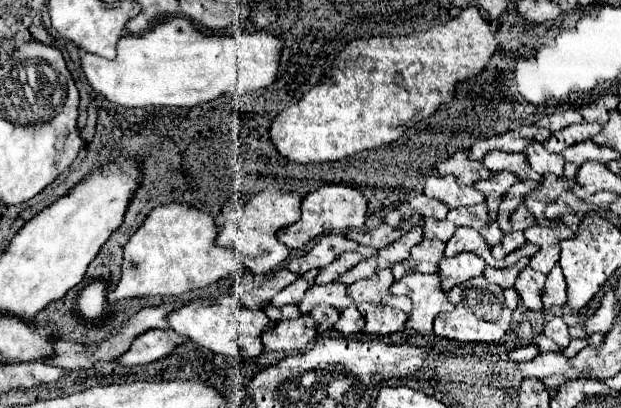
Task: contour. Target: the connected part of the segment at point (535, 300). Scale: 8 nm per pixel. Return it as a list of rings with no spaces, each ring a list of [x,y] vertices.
[[[526,267],[526,269],[522,269],[522,273],[518,275],[518,279],[514,283],[514,289],[518,291],[524,307],[528,307],[536,313],[540,313],[544,309],[544,305],[542,305],[544,281],[546,281],[544,273],[538,273],[532,267]]]

